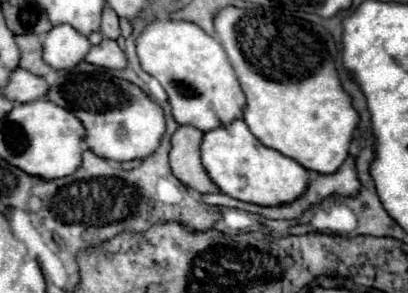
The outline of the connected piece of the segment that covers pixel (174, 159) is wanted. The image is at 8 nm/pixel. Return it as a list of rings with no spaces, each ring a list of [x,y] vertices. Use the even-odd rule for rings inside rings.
[[[180,125],[170,137],[170,167],[176,179],[198,193],[216,193],[218,187],[210,181],[206,169],[200,163],[202,131],[196,127]]]

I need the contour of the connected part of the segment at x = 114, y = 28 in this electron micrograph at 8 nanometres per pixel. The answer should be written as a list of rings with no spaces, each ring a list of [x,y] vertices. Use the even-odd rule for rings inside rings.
[[[104,7],[102,11],[102,23],[100,23],[100,31],[104,37],[108,39],[118,39],[120,37],[120,27],[118,27],[118,15],[110,9]]]

